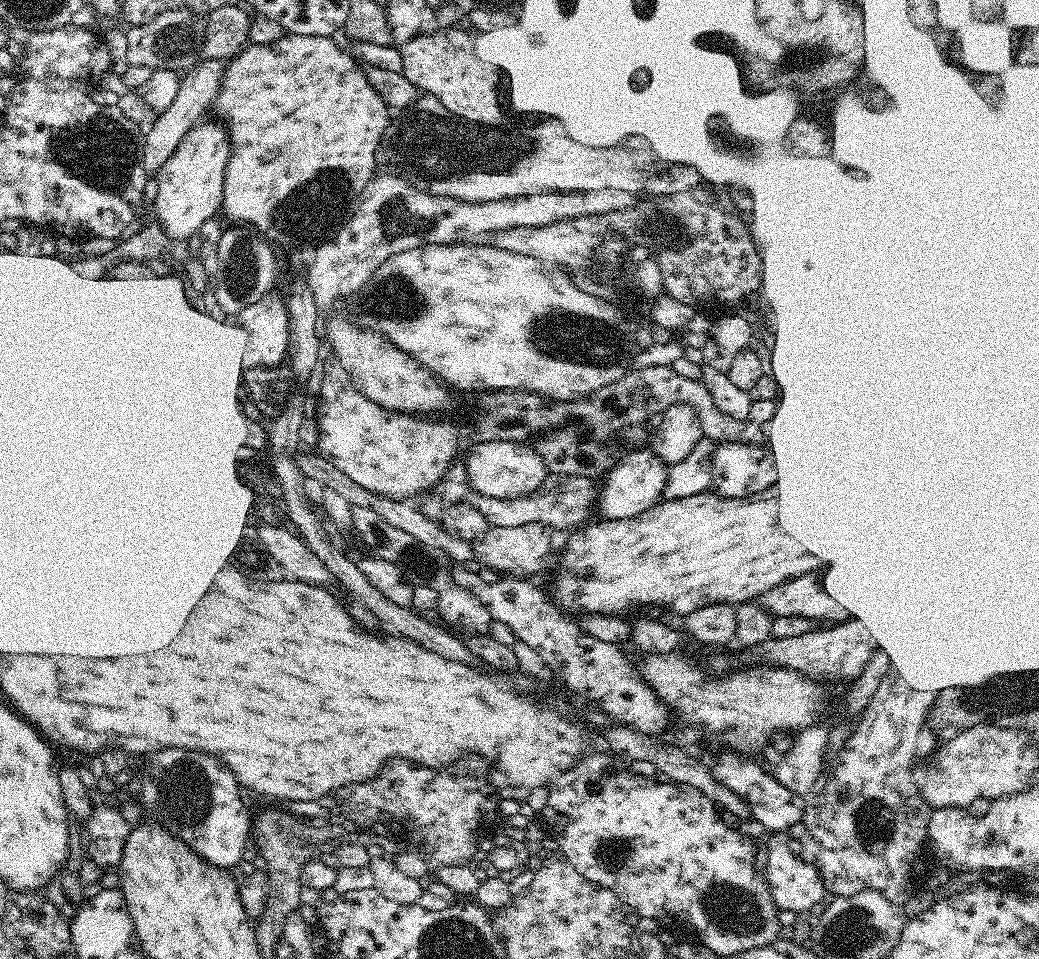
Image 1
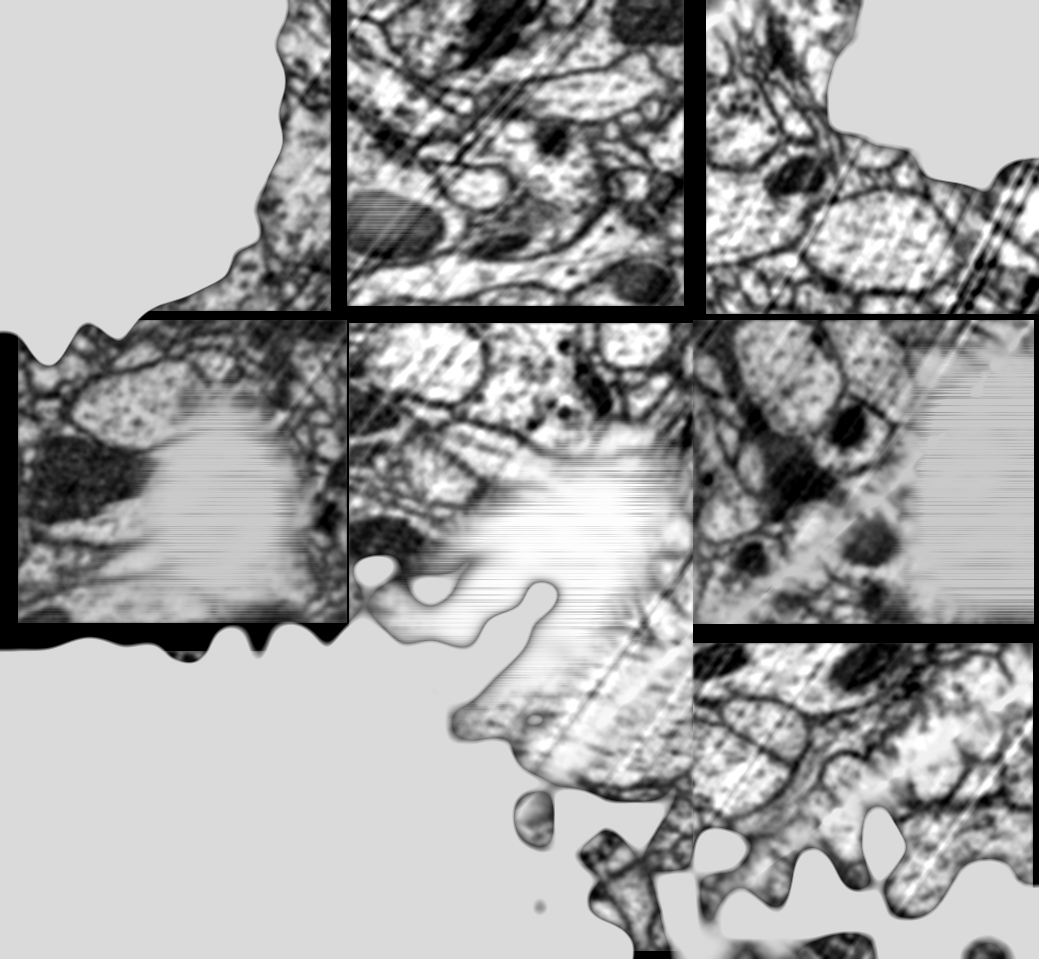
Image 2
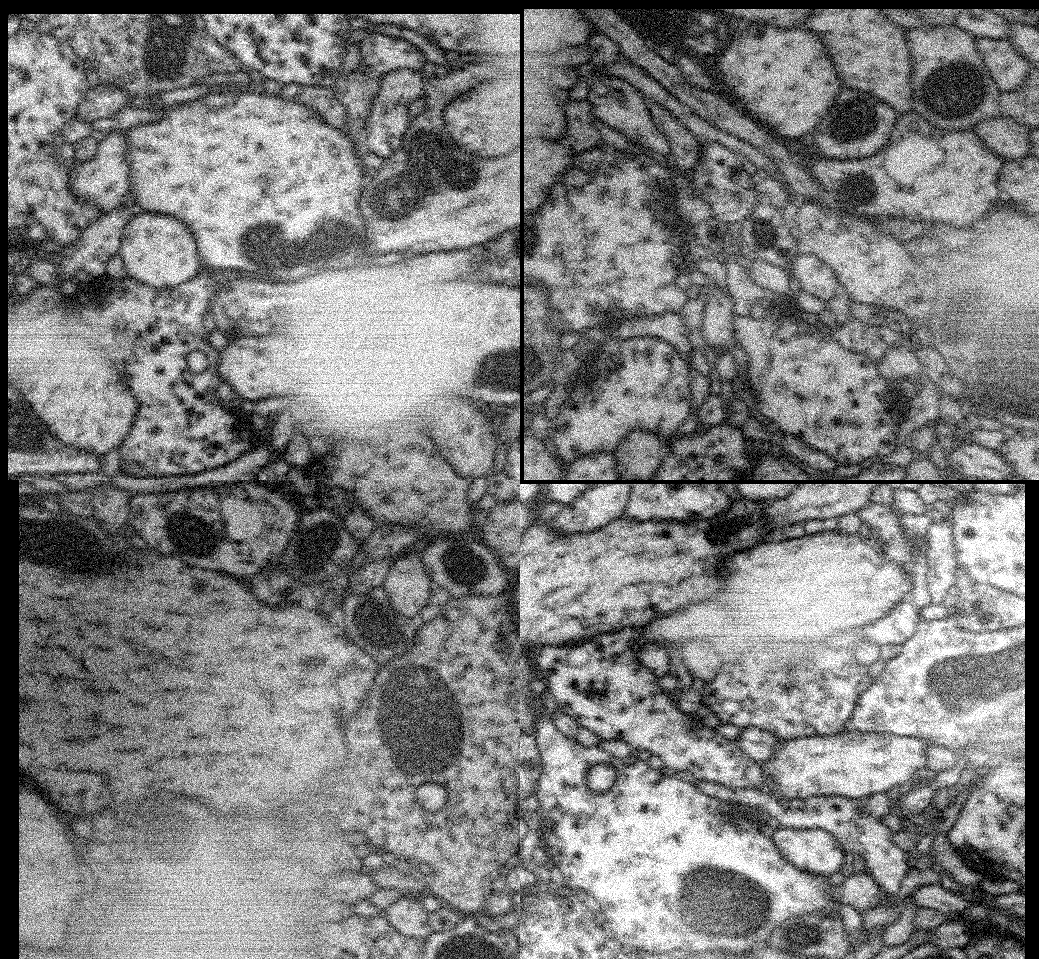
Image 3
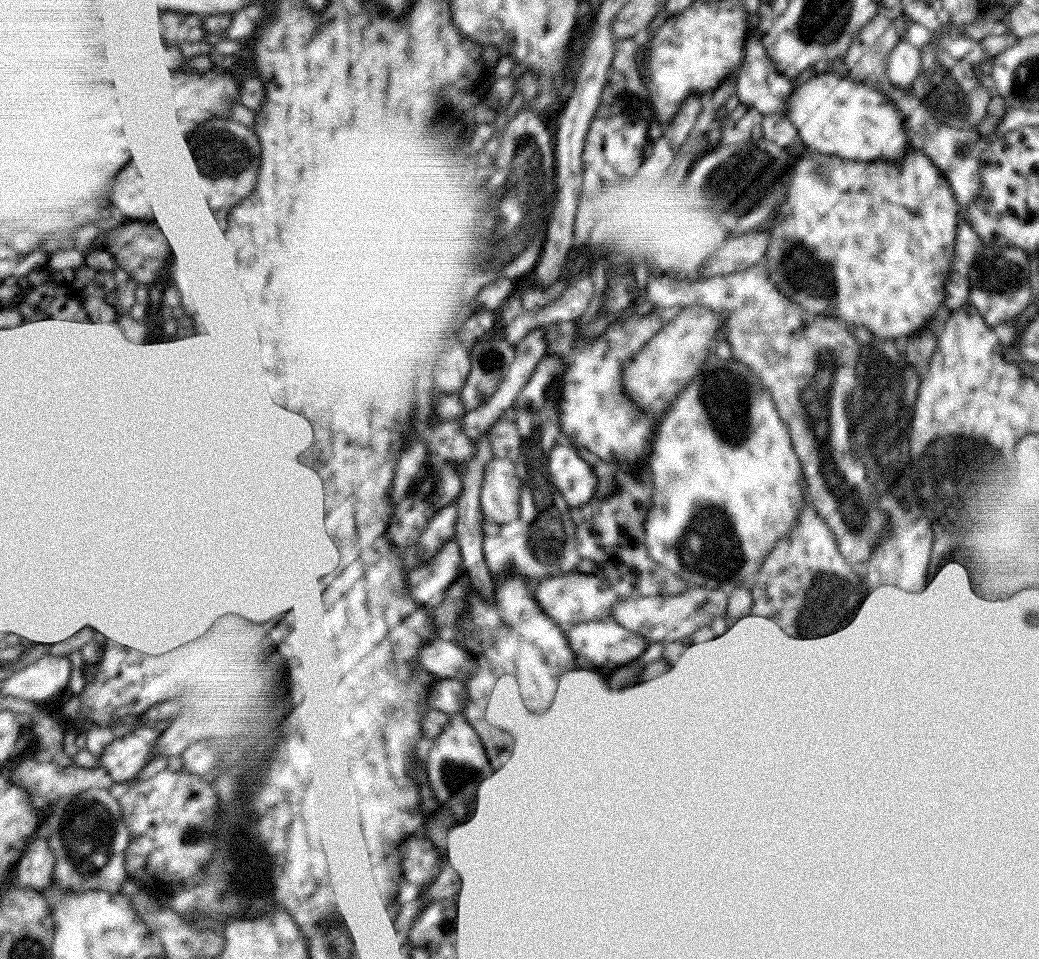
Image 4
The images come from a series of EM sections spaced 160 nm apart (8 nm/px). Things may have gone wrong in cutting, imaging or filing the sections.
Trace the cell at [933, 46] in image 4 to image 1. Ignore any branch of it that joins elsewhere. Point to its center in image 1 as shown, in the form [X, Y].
[173, 40]

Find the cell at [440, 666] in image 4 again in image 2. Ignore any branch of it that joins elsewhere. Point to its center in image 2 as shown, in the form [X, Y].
[752, 284]

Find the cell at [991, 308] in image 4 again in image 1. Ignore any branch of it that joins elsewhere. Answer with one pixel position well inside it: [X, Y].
[367, 22]

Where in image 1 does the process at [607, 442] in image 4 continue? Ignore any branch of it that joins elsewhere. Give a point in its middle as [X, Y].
[381, 452]

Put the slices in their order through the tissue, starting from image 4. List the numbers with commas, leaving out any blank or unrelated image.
4, 1, 2, 3

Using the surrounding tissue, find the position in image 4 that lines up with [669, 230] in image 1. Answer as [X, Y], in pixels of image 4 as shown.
[829, 620]

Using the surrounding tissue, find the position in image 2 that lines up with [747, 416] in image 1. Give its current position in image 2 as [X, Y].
[741, 68]

